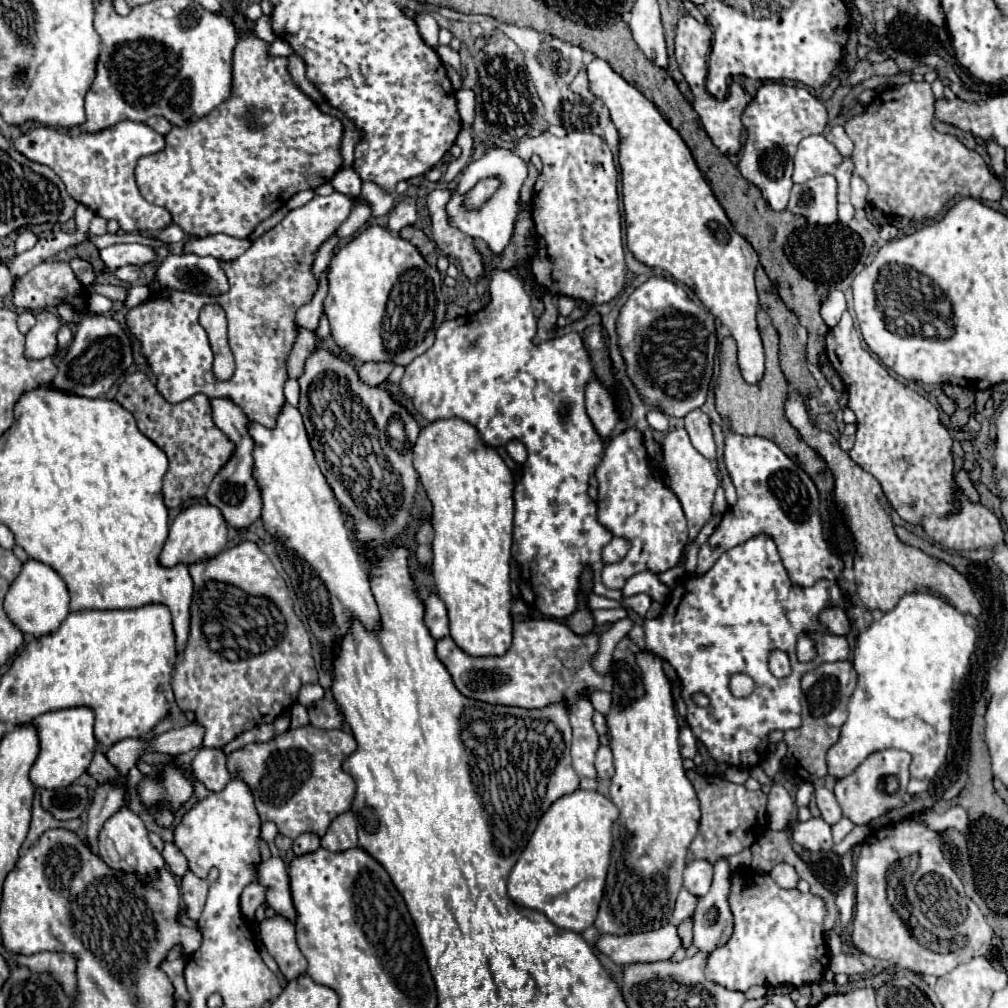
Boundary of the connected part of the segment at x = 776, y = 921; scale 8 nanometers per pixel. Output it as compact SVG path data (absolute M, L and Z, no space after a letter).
M737 870L731 874L731 912L735 918L733 936L725 946L719 946L711 952L707 960L705 974L709 980L729 988L745 992L751 986L781 986L789 984L795 988L819 982L829 966L829 952L823 938L823 918L827 914L823 898L807 892L799 892L797 888L785 890L777 886L777 882L769 874L753 874Z

